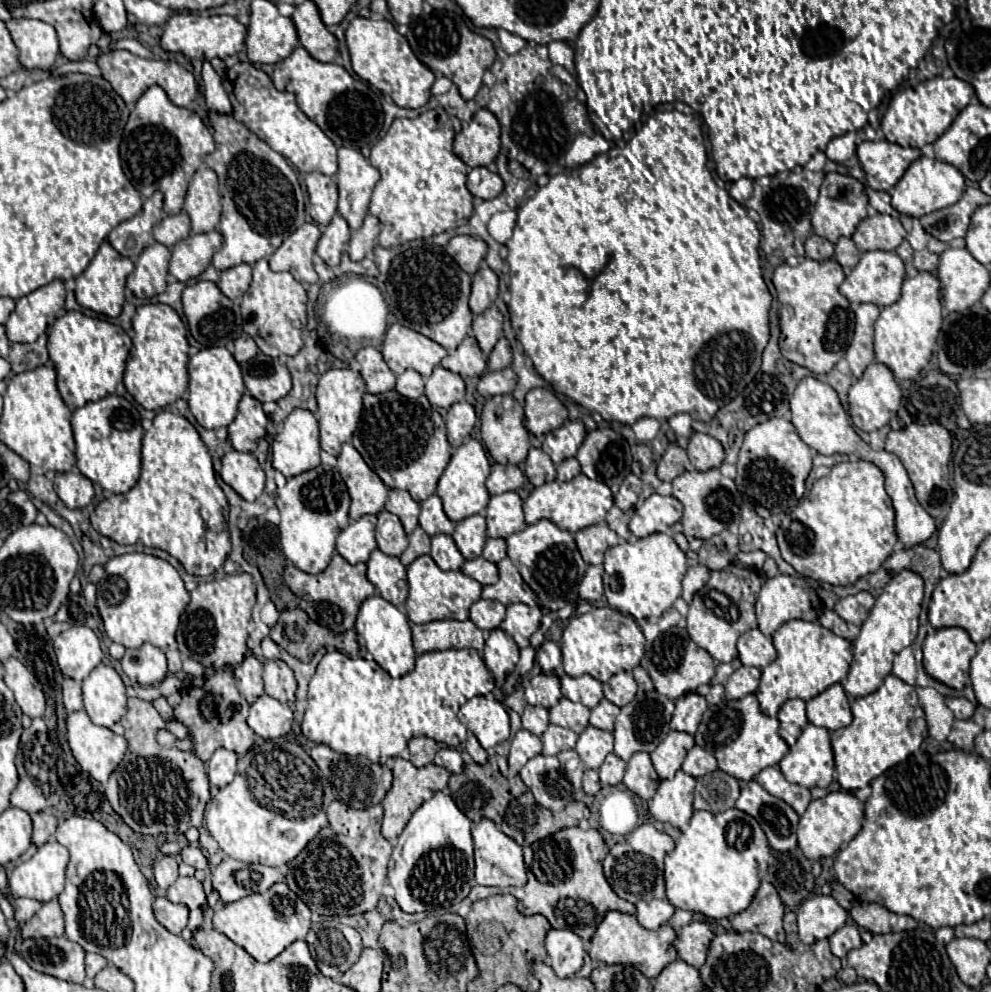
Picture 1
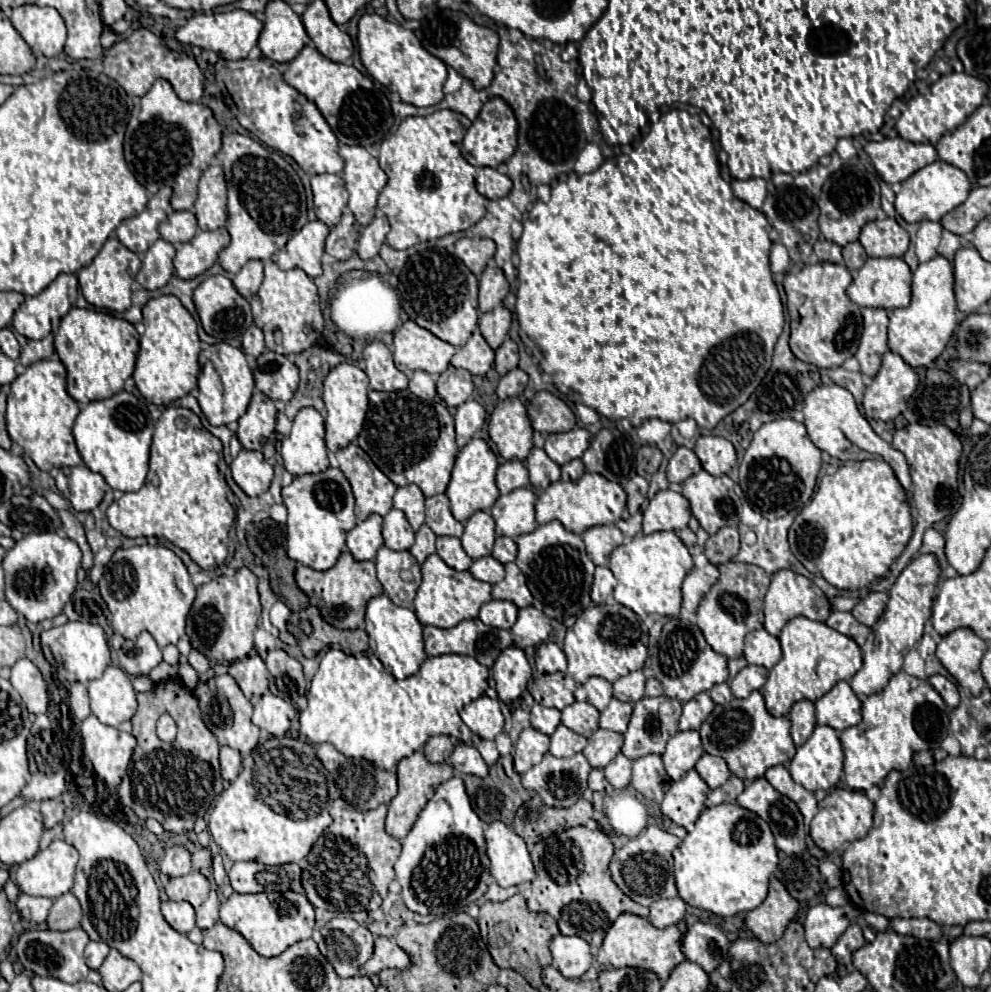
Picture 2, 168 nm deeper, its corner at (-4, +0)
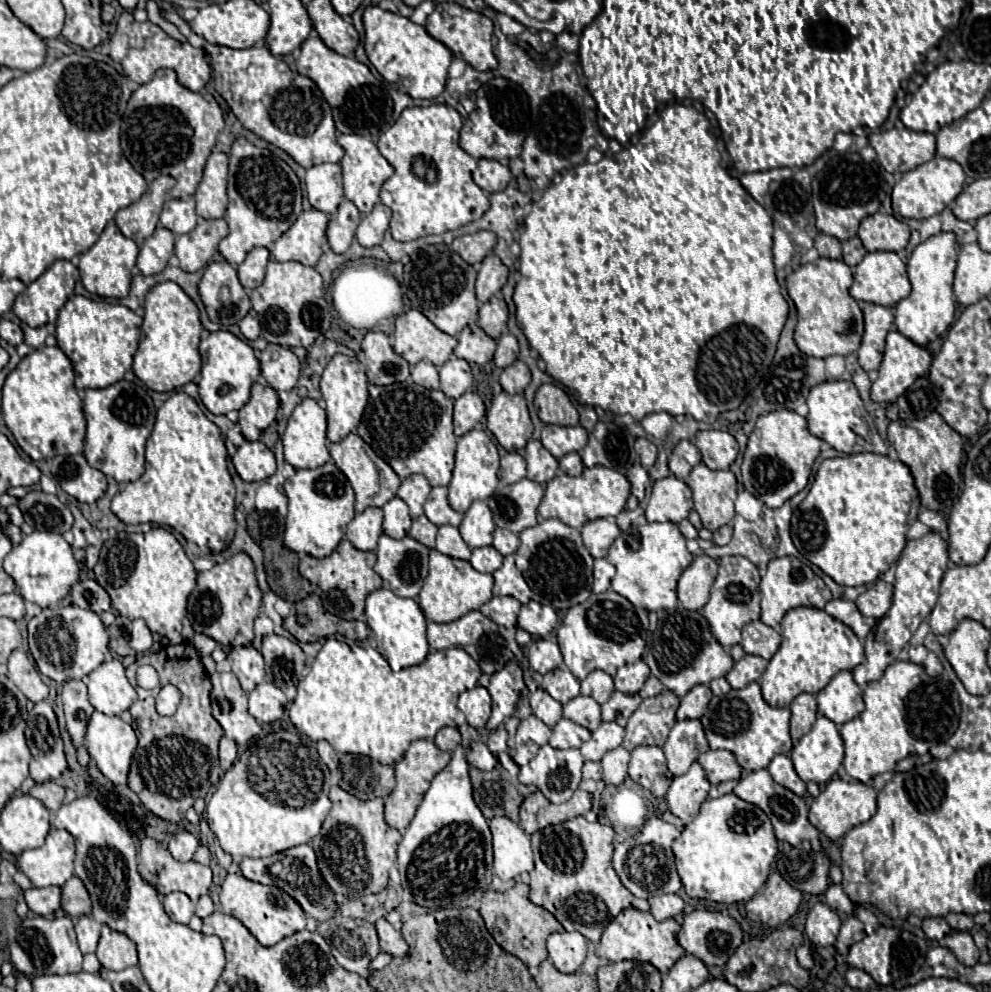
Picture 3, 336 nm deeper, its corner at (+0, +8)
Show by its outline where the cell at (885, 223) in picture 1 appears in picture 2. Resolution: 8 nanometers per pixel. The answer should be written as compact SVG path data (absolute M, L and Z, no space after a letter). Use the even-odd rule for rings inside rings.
M896 219L870 221L862 227L860 243L868 257L902 257L908 251L908 233Z

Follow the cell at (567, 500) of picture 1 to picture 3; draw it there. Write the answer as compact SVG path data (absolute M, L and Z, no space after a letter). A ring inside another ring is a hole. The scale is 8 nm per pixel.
M598 465L592 469L584 469L584 475L580 477L558 473L552 481L548 481L544 487L544 497L538 507L538 513L542 519L554 517L574 529L582 529L582 525L592 519L616 517L626 507L628 495L630 495L628 479L614 469Z

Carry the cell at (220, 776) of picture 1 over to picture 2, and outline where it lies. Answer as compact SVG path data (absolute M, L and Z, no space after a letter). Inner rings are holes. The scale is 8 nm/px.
M230 747L220 749L220 765L222 765L222 779L234 781L240 773L240 753Z

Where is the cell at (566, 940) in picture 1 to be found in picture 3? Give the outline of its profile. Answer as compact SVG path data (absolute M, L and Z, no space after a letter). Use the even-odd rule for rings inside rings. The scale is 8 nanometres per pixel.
M578 931L554 933L548 939L548 959L562 973L574 973L586 959L586 939Z

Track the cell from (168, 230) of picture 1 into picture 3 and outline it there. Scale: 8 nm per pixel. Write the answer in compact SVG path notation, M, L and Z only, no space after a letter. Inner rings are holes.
M170 199L164 203L162 215L160 215L160 223L170 229L174 235L184 235L190 233L196 223L198 217L194 213L194 199Z

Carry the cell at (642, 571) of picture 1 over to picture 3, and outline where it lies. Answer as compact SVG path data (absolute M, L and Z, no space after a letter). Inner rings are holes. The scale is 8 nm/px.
M646 523L642 527L630 527L612 543L606 559L616 567L612 589L634 605L638 616L645 614L649 620L647 623L658 623L659 609L676 607L678 577L692 563L692 555L686 549L686 539L674 523Z

